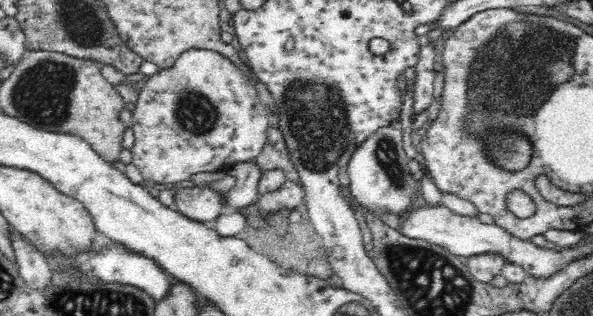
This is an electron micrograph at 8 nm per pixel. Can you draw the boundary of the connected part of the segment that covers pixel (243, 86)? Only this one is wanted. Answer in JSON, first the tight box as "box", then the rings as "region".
{"box":[130,49,269,186],"region":[[[210,49],[187,50],[177,58],[173,67],[162,69],[157,75],[149,76],[149,80],[138,90],[138,99],[135,103],[135,110],[132,112],[133,126],[132,130],[136,138],[133,147],[130,149],[132,154],[132,163],[139,169],[145,180],[152,179],[156,184],[166,184],[167,186],[181,186],[191,183],[191,179],[198,174],[212,173],[219,171],[227,171],[236,163],[249,161],[257,158],[262,153],[263,147],[267,144],[269,131],[269,115],[265,105],[261,103],[259,94],[254,84],[251,84],[249,76],[245,75],[244,71],[237,63],[229,59],[221,52]]]}

